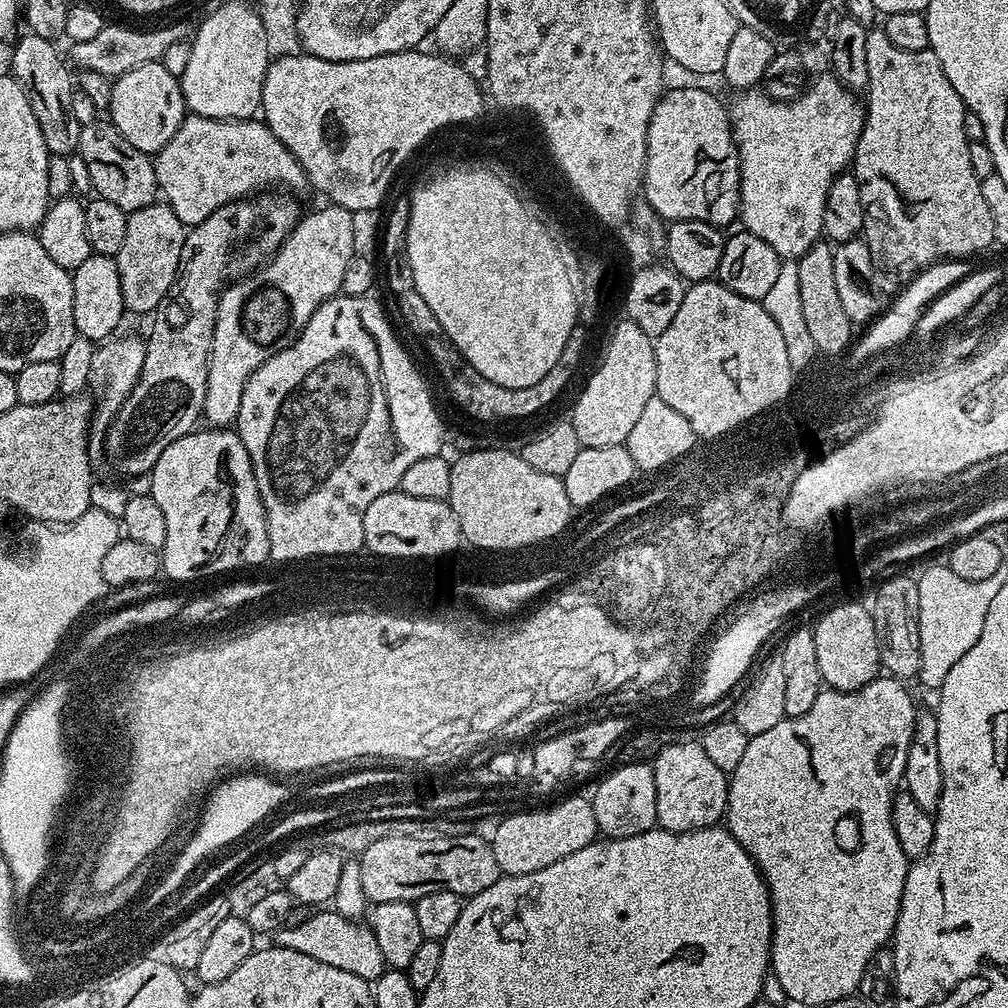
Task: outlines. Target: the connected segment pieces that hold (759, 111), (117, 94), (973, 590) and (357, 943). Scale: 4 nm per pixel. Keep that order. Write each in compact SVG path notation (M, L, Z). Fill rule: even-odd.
M825 74L821 80L816 80L807 85L800 95L792 100L773 100L767 92L763 90L744 90L739 93L740 96L733 104L730 104L730 119L732 121L732 137L736 143L738 150L738 158L740 159L740 215L738 217L743 231L754 234L758 238L762 238L762 242L766 242L766 246L771 246L784 260L799 260L802 254L806 254L806 250L810 250L810 246L814 246L821 239L824 231L824 215L826 214L826 194L830 190L830 186L836 181L837 176L845 171L844 168L853 163L856 158L856 147L858 146L858 138L864 129L864 113L865 105L858 101L857 93L851 92L841 80L837 80L831 74Z
M159 60L134 66L134 70L112 80L110 106L106 112L112 115L109 116L110 123L120 131L122 138L126 138L126 142L130 142L130 146L138 146L138 150L149 154L160 152L162 146L174 138L186 115L180 77L170 74Z
M943 563L919 573L918 586L918 638L922 650L922 666L919 683L922 682L932 690L938 690L950 674L954 662L978 642L978 634L982 634L982 626L986 623L986 613L990 611L990 602L994 602L994 594L1002 590L1006 583L1003 575L991 576L982 582L966 582L966 578L958 578L954 570Z
M334 910L313 912L316 912L313 916L300 921L297 919L281 928L275 933L275 943L281 948L298 950L298 954L310 954L310 958L318 958L318 962L326 962L326 966L338 966L338 970L350 970L350 974L358 974L358 978L369 982L374 982L385 972L382 950L378 950L378 938L374 938L367 923L347 920Z

